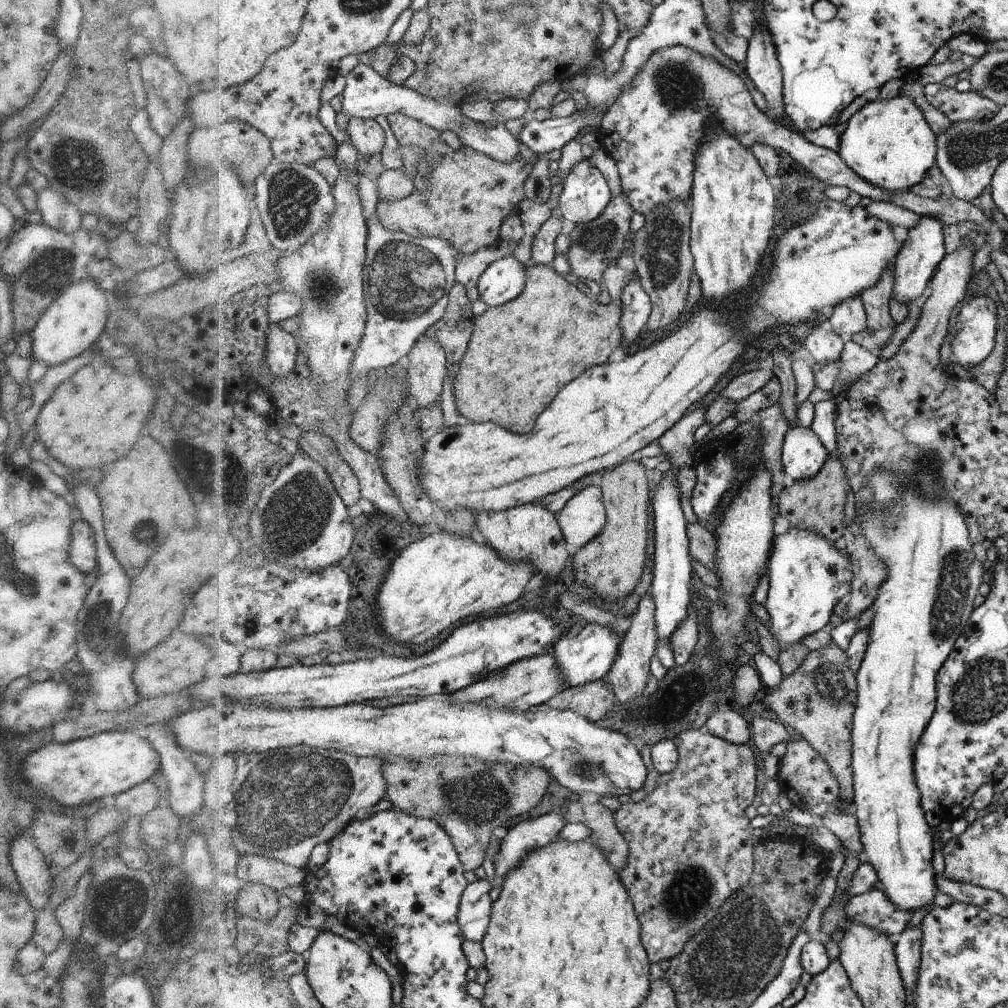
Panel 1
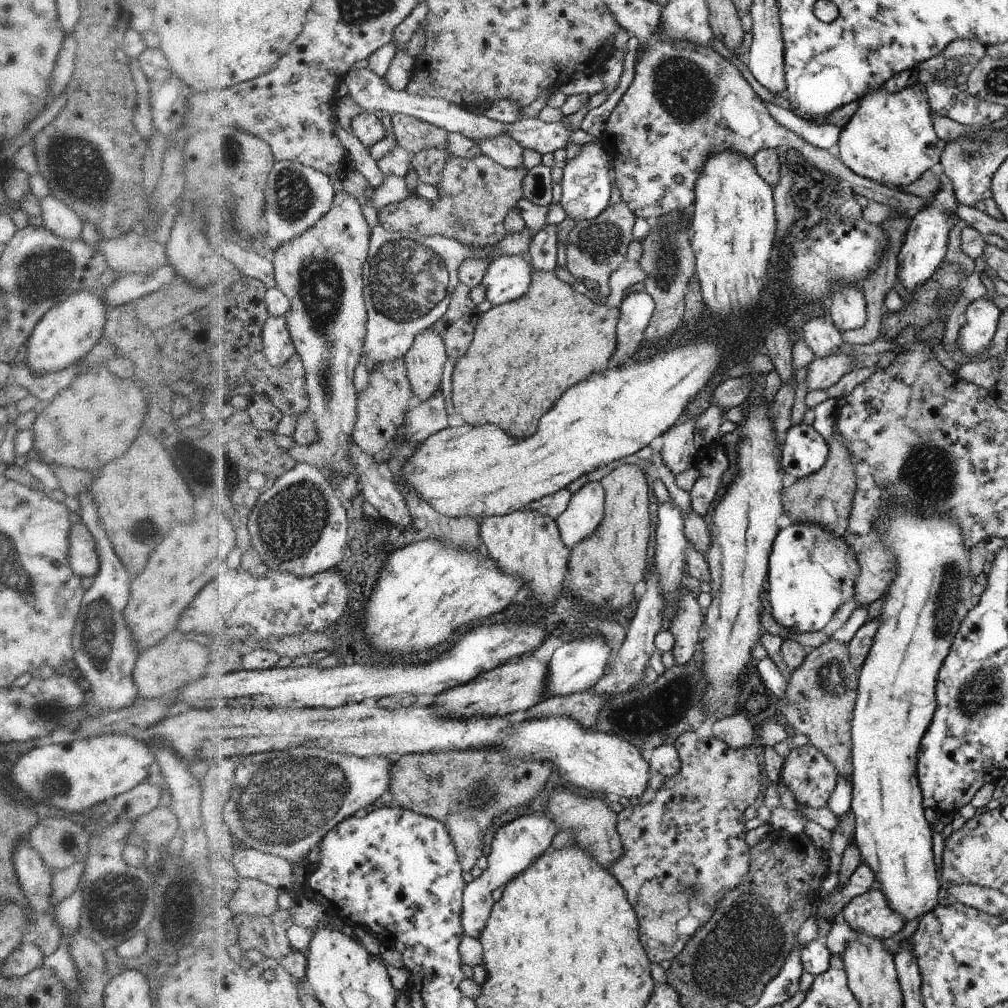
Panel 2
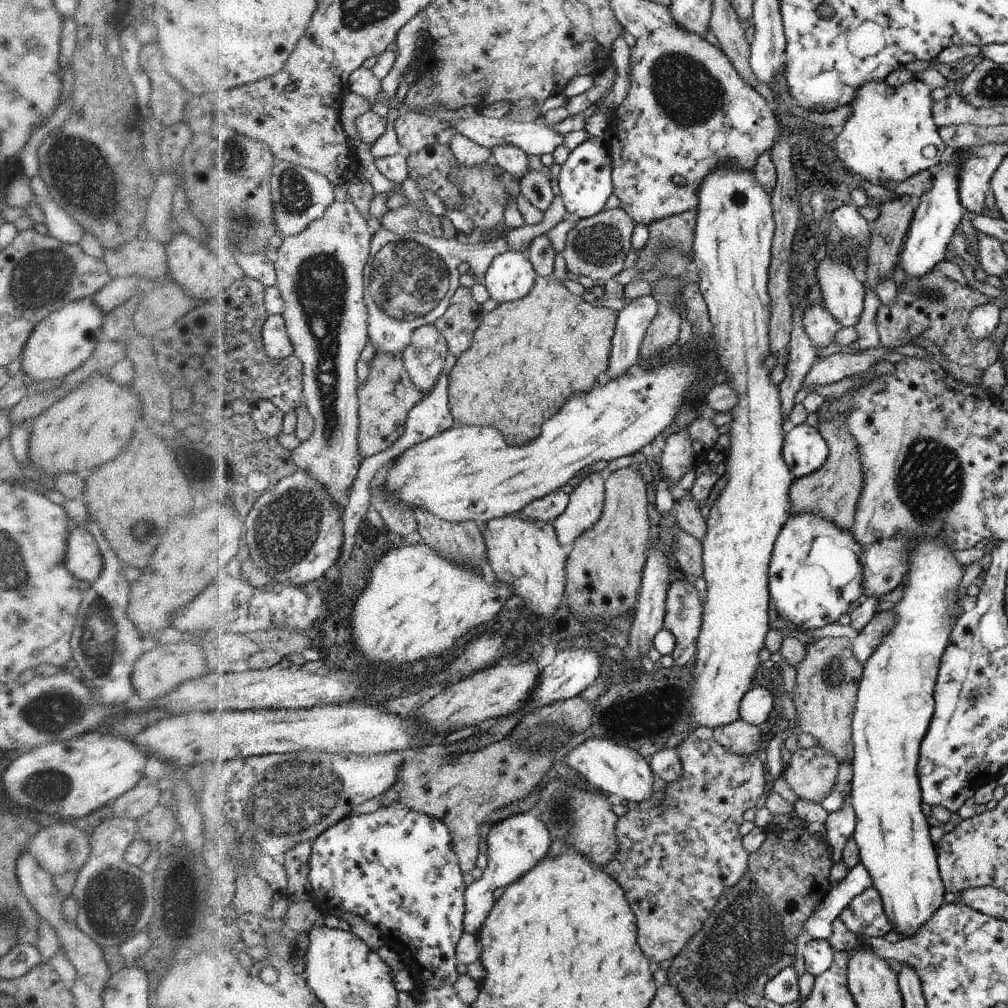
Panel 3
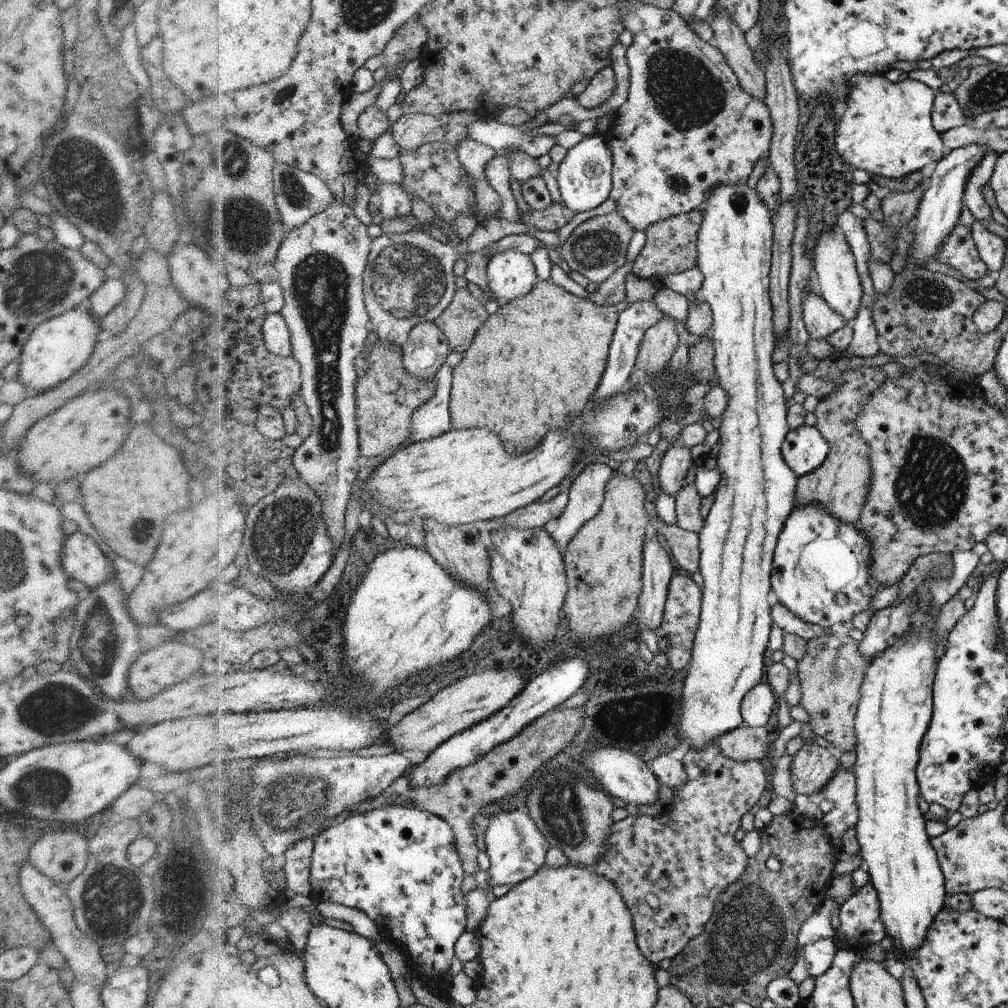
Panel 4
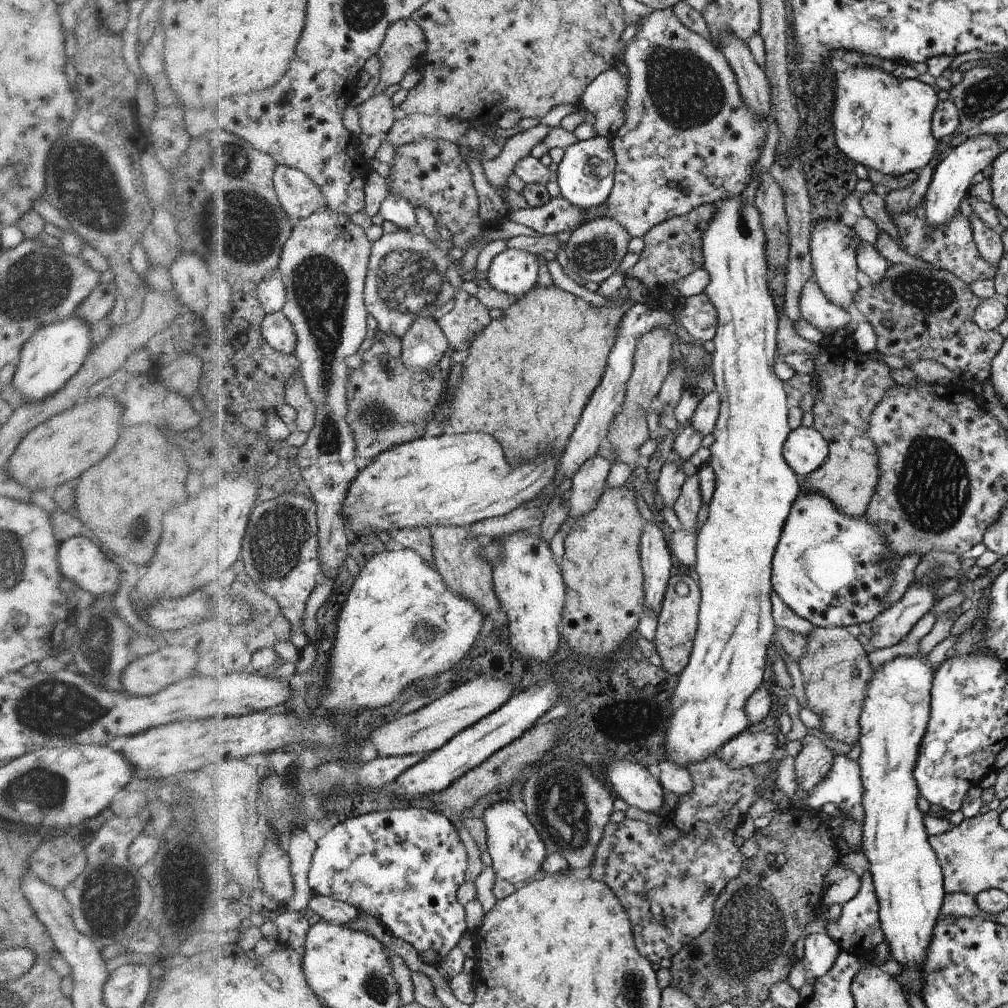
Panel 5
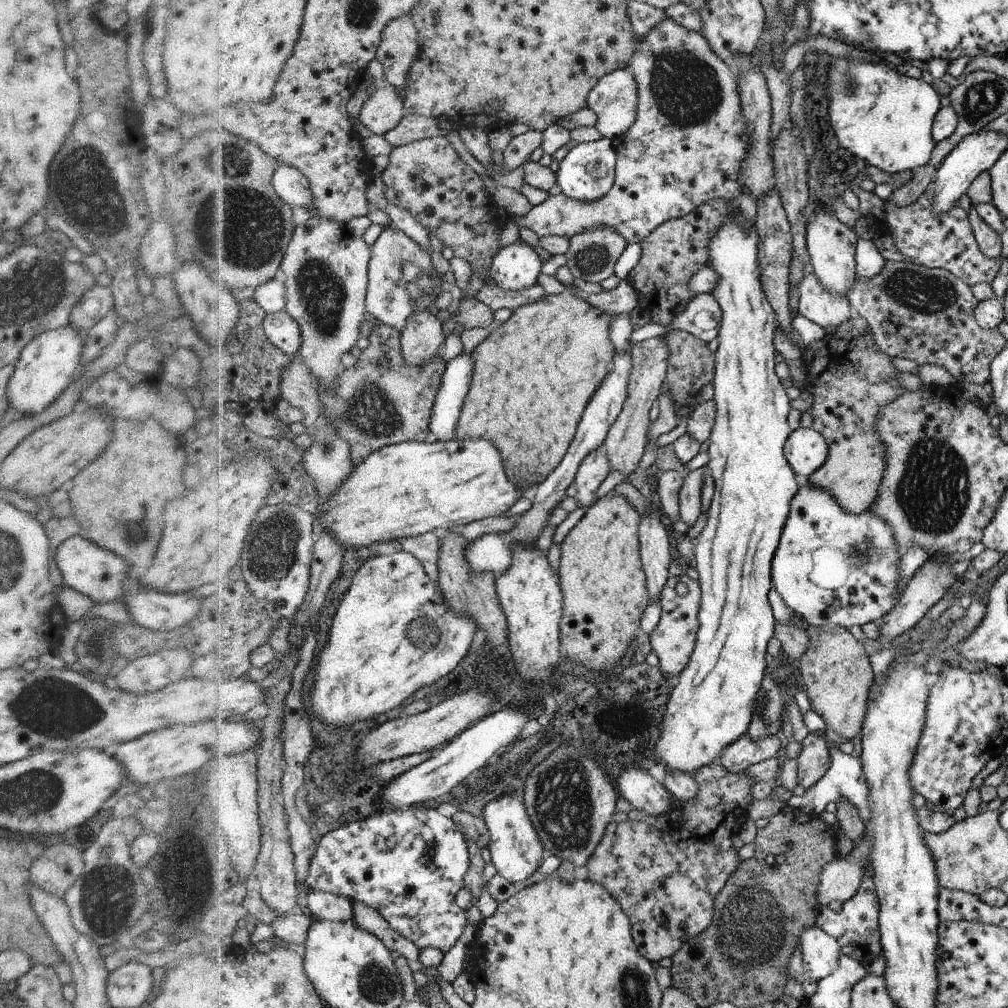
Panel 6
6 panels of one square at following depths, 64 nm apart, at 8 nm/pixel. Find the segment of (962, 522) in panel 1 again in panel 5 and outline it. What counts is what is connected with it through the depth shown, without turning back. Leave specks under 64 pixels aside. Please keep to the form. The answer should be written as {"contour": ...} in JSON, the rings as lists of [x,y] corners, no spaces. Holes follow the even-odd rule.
{"contour":[[[917,655],[896,657],[879,670],[874,671],[874,678],[867,687],[867,698],[862,709],[860,720],[862,730],[859,739],[861,754],[857,760],[861,768],[861,781],[864,787],[865,817],[861,820],[863,824],[862,851],[870,862],[869,871],[877,893],[879,921],[885,942],[888,943],[891,959],[896,960],[901,966],[901,973],[894,978],[901,984],[907,1000],[910,1000],[912,996],[924,1000],[923,993],[927,984],[925,961],[933,942],[933,930],[941,915],[941,906],[946,893],[940,861],[936,858],[937,853],[932,850],[933,845],[928,844],[928,834],[924,830],[922,814],[916,806],[919,788],[916,788],[913,770],[917,764],[918,748],[921,748],[920,740],[924,738],[929,724],[931,688],[934,678],[934,670],[931,668],[928,656],[918,659]]]}

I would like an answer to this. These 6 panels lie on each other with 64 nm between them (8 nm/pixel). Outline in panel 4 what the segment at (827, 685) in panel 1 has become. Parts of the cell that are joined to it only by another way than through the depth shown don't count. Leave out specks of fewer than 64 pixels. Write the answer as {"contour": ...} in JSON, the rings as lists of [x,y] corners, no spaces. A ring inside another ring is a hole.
{"contour":[[[834,633],[813,637],[807,640],[807,651],[797,662],[797,670],[802,693],[800,705],[810,714],[814,733],[832,742],[836,752],[839,748],[844,752],[855,750],[855,720],[865,680],[864,657],[859,642],[851,636]]]}

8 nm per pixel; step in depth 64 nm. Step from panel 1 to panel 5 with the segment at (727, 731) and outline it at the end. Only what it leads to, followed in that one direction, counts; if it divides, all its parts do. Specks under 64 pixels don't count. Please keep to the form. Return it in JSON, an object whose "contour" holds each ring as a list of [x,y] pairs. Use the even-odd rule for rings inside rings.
{"contour":[[[750,729],[742,731],[734,739],[730,739],[718,752],[718,756],[729,764],[730,768],[739,769],[753,767],[758,763],[765,763],[780,756],[781,748],[780,735],[767,733],[764,731],[750,732]]]}

